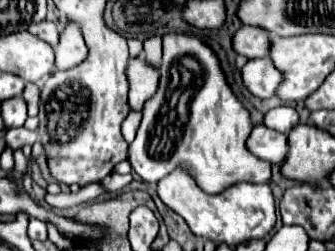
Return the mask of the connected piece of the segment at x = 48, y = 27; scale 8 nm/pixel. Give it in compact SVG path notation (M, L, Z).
M43 22L43 24L35 24L31 26L29 30L33 36L49 42L51 46L57 46L57 38L59 38L59 30L57 30L57 24L53 22Z

